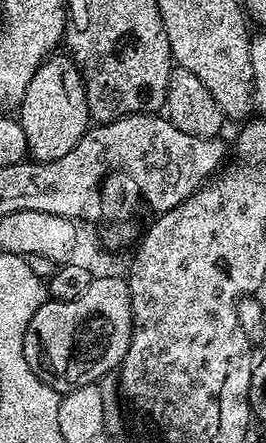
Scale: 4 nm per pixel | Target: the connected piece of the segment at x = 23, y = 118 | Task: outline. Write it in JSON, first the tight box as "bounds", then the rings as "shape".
{"bounds":[16,51,92,161],"shape":[[[62,51],[47,57],[36,75],[32,75],[32,83],[28,83],[28,91],[24,91],[24,99],[18,111],[16,117],[24,127],[28,153],[33,160],[51,161],[60,159],[60,155],[68,155],[68,151],[80,143],[92,125],[90,104],[86,98],[86,81],[77,61]]]}

